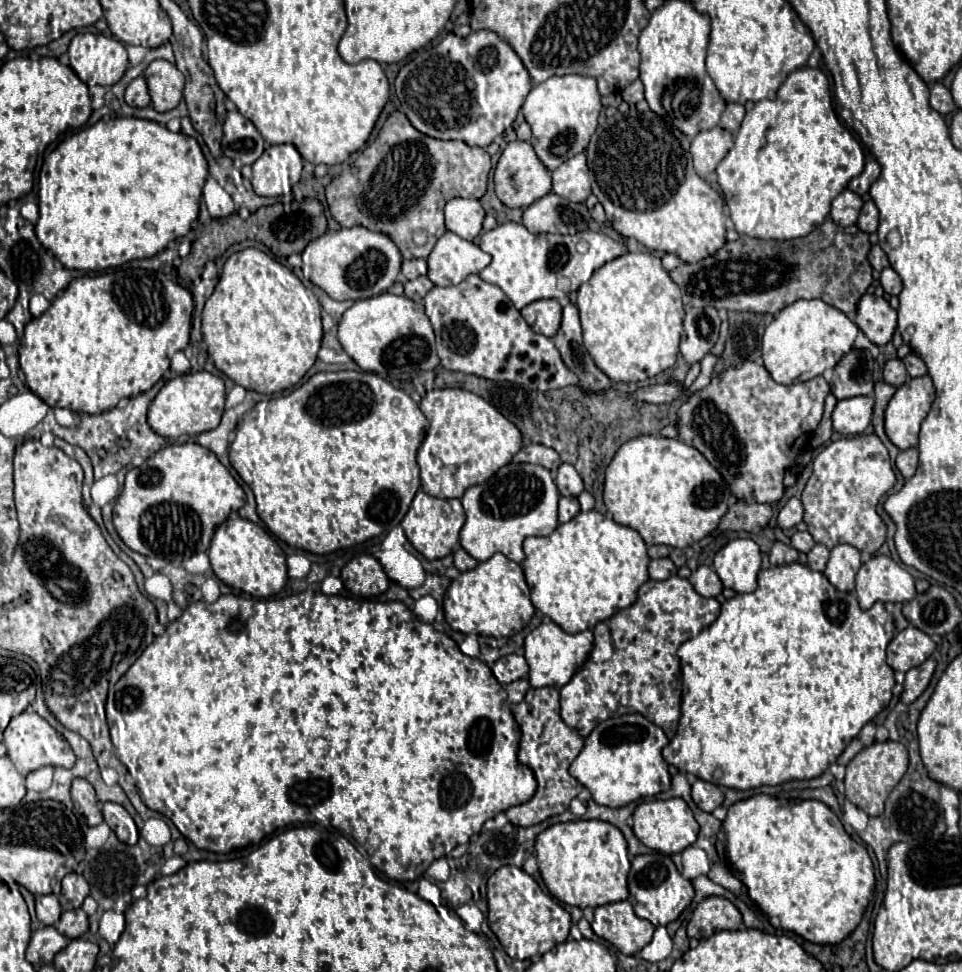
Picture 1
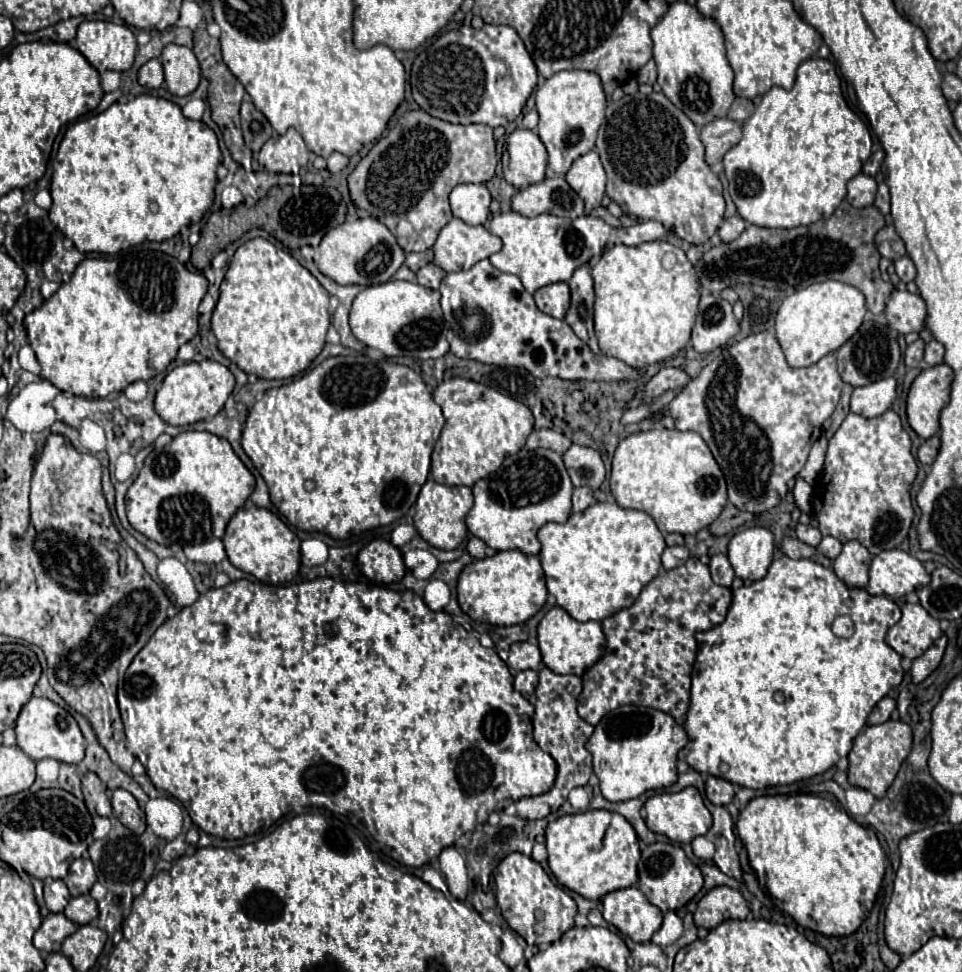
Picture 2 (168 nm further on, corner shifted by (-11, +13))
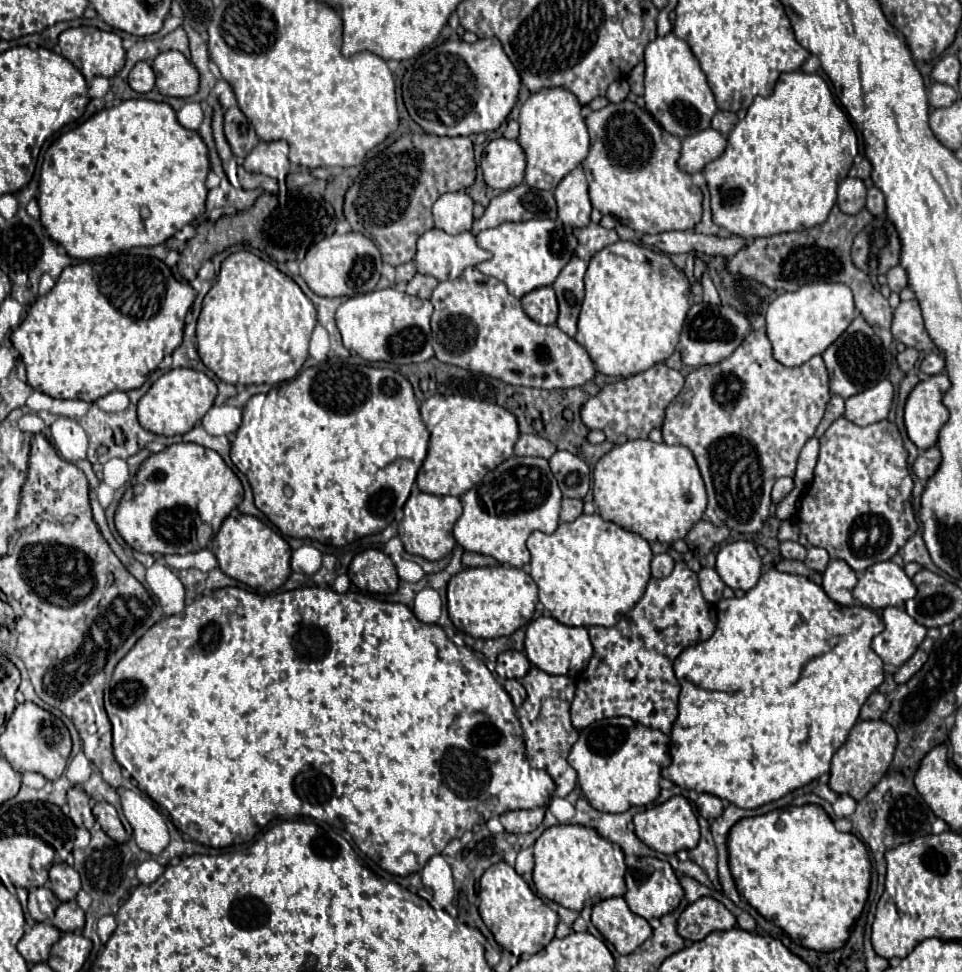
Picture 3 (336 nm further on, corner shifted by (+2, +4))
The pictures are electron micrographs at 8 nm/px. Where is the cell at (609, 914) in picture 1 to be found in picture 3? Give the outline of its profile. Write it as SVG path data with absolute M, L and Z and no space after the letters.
M621 896L595 904L591 922L619 954L631 954L653 934L649 922L633 914Z

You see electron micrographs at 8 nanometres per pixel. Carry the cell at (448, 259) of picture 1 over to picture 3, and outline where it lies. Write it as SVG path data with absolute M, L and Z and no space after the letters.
M433 228L433 230L425 232L417 242L417 254L415 254L417 272L433 276L437 280L455 280L467 266L477 266L483 260L489 260L489 252L485 252L483 248L477 246L475 236L471 232L451 236L439 228Z

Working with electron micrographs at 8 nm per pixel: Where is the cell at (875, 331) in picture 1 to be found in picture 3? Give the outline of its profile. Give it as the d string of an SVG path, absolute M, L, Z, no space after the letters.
M917 300L901 302L895 308L891 334L897 342L903 342L905 346L913 346L917 350L935 350L935 344L931 342L925 326L923 326L921 308L919 308Z

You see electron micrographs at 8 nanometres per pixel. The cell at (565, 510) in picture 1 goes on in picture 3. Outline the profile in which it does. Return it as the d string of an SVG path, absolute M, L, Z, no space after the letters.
M563 498L563 506L561 506L561 522L573 522L575 518L579 518L583 512L583 500L573 500L573 498Z

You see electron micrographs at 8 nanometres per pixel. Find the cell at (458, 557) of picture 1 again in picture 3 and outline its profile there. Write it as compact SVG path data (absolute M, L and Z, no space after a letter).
M463 552L461 562L463 566L497 566L499 564L495 558L485 554L475 554L475 552Z

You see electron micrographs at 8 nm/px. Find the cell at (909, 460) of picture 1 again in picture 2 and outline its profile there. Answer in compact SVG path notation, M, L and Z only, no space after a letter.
M936 435L930 437L930 439L926 439L926 441L920 445L920 449L918 449L918 459L920 459L920 463L932 465L934 459L936 459L936 455L938 455L938 449L940 449L940 439L938 439Z

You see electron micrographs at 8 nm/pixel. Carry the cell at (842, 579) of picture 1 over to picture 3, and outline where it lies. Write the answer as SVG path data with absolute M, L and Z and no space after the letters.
M829 560L827 570L823 572L823 590L827 592L827 596L841 604L841 606L853 606L853 588L857 584L857 574L853 572L853 568L849 568L849 564L845 564L845 560Z

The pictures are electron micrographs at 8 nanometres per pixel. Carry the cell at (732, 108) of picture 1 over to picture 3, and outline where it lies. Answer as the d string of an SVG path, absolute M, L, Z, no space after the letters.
M717 110L715 116L713 116L713 120L711 120L711 126L713 126L717 132L721 132L723 136L727 136L727 134L733 130L735 124L737 124L737 114L735 114L735 112Z

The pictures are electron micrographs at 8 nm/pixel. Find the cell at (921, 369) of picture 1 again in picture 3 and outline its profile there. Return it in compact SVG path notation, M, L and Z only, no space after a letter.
M931 350L931 352L927 352L925 358L921 360L921 368L919 368L919 370L921 370L923 374L927 374L927 376L931 376L931 374L939 374L939 372L945 370L945 360L941 358L939 352Z

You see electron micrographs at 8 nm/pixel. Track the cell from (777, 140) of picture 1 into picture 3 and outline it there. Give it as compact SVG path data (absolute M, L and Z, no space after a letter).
M803 70L797 72L785 72L779 76L775 90L769 98L761 98L757 96L753 100L753 104L747 110L747 116L731 130L729 134L729 144L725 148L725 152L709 162L705 166L705 178L707 178L707 186L711 192L711 208L713 208L713 222L719 224L721 228L725 228L729 234L737 234L743 238L759 238L759 236L775 236L775 234L783 234L783 232L799 232L799 230L807 230L813 228L817 224L823 224L829 216L829 210L833 208L835 200L837 200L837 186L841 180L847 178L849 168L853 166L853 160L857 156L857 134L851 126L851 122L847 120L847 116L843 114L843 110L835 104L831 90L827 86L827 82L819 76L819 74L807 74Z

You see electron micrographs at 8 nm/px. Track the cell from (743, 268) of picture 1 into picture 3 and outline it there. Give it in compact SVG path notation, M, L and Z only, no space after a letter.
M837 206L831 210L829 218L815 228L801 230L801 232L789 232L789 234L777 234L769 238L753 238L749 240L737 254L731 258L725 258L725 268L731 274L741 274L749 280L757 280L765 284L767 288L781 292L793 292L805 284L815 282L841 282L847 284L855 296L855 306L865 318L865 322L877 332L877 336L883 340L885 348L889 348L893 336L891 336L891 306L887 298L877 292L865 272L855 268L851 262L851 244L857 232L869 224L873 216L867 210L861 210L857 216L843 214Z

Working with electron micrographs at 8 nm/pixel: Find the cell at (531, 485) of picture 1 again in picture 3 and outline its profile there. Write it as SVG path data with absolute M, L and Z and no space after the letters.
M513 456L489 472L481 484L461 496L463 514L455 522L455 540L469 552L493 556L501 564L521 568L529 562L525 542L533 530L553 534L559 524L561 490L545 458Z

